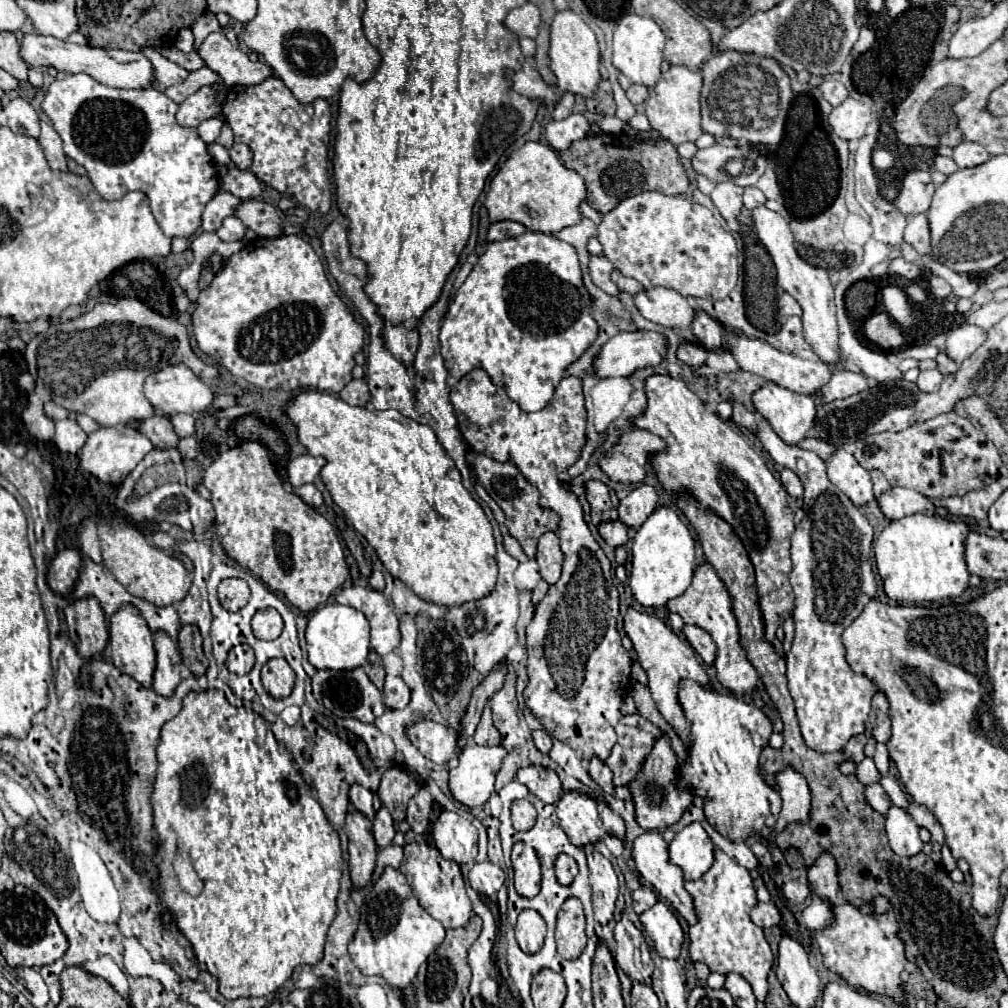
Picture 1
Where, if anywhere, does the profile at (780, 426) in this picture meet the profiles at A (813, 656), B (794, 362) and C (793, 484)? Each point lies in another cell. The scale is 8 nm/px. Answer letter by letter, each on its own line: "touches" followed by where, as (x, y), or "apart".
A: touches (775, 432)
B: touches (784, 387)
C: apart

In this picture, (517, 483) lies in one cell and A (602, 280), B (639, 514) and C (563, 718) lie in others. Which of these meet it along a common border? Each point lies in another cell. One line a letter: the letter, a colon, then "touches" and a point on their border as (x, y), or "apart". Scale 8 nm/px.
A: apart
B: apart
C: touches (528, 482)

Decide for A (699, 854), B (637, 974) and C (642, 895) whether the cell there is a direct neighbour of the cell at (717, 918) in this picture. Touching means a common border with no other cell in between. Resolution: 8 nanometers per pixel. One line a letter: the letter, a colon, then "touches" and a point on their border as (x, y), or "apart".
A: touches (706, 871)
B: apart
C: apart

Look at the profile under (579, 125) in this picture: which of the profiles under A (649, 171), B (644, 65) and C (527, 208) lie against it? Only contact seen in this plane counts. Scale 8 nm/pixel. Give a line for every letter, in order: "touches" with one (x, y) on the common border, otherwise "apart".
A: touches (573, 142)
B: apart
C: touches (551, 146)

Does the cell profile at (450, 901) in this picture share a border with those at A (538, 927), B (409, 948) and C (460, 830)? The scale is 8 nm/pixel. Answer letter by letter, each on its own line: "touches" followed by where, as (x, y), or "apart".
A: apart
B: touches (419, 902)
C: touches (443, 856)

